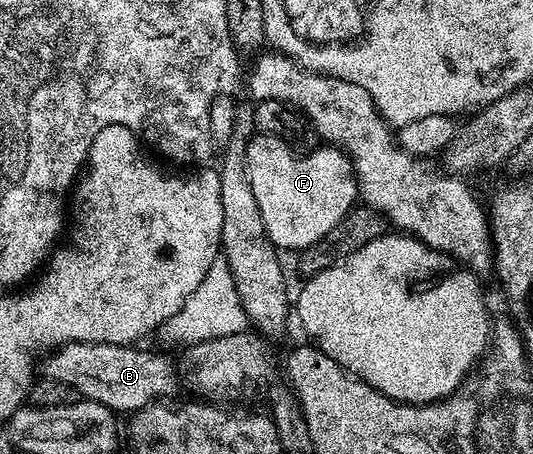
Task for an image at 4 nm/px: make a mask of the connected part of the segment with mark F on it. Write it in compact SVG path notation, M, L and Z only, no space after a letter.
M258 132L250 137L245 162L263 215L267 235L278 250L302 251L318 243L358 204L357 173L343 149L328 143L310 153L296 153L284 137Z

